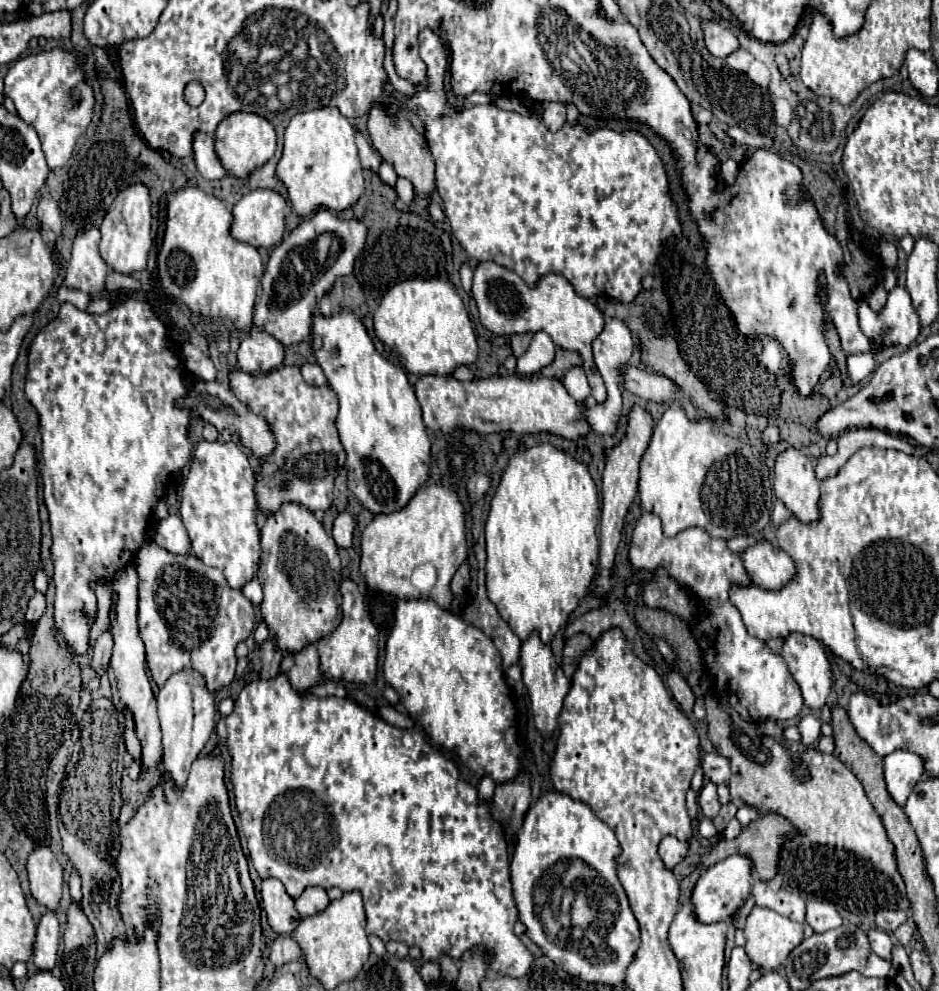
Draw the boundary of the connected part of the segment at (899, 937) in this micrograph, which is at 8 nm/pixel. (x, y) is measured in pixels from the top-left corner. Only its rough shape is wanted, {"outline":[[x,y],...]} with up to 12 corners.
{"outline":[[903,923],[893,931],[895,943],[909,945],[913,937],[913,927]]}

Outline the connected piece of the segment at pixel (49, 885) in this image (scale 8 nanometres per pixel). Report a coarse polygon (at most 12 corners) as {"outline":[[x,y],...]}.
{"outline":[[49,847],[27,859],[31,895],[57,909],[63,867]]}

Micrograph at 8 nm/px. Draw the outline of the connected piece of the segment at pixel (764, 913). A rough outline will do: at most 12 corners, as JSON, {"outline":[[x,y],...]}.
{"outline":[[767,907],[745,923],[745,951],[777,969],[803,941],[803,925]]}

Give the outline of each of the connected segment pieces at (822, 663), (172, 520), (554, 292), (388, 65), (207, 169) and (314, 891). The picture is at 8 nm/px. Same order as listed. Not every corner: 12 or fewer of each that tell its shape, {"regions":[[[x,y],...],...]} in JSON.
{"regions":[[[791,633],[781,655],[805,705],[823,709],[835,685],[825,647]],[[173,513],[157,523],[153,541],[187,555],[189,535]],[[479,263],[473,299],[495,335],[545,331],[577,351],[601,403],[593,359],[601,311],[561,275],[533,289]],[[391,53],[385,55],[385,71],[395,91],[411,95],[415,91],[407,79],[395,73]],[[195,133],[195,165],[209,179],[227,175],[211,135]],[[307,887],[295,907],[301,917],[315,915],[329,905],[321,887]]]}

